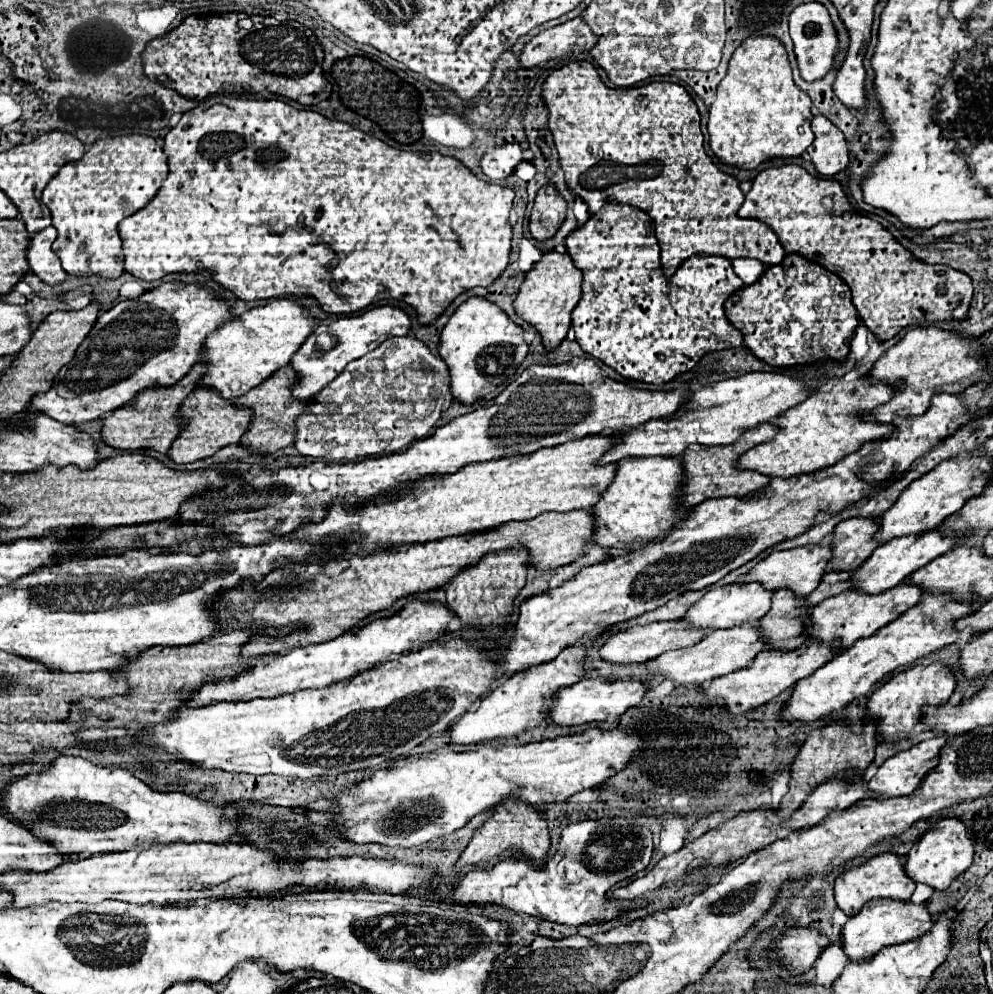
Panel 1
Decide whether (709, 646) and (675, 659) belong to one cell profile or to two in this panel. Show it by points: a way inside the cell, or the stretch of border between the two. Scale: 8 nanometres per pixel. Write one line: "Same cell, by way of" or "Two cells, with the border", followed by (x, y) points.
Same cell, by way of (693, 656)

